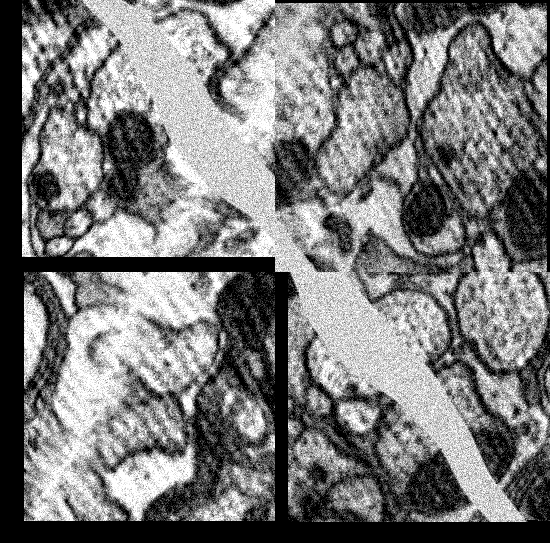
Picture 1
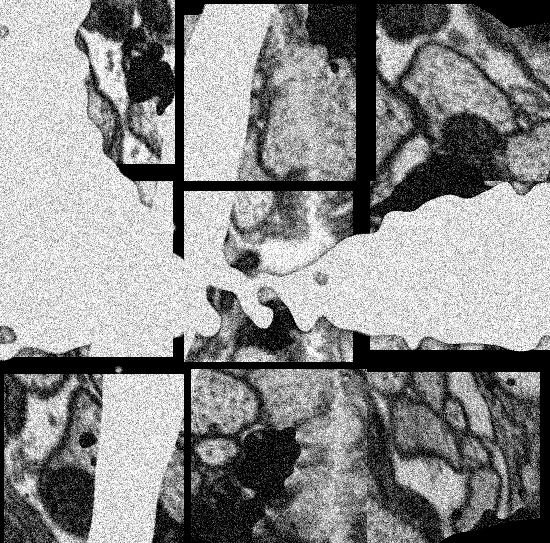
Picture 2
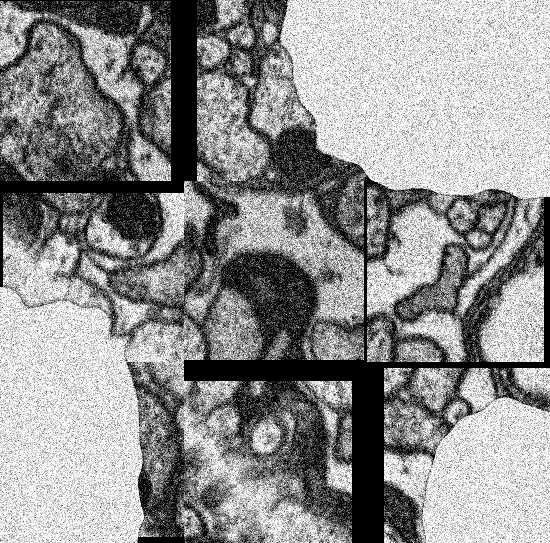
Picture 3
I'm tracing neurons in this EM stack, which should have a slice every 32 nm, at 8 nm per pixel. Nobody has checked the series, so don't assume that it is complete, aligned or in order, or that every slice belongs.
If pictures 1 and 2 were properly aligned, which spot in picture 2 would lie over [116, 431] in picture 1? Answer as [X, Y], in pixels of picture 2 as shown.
[438, 429]

